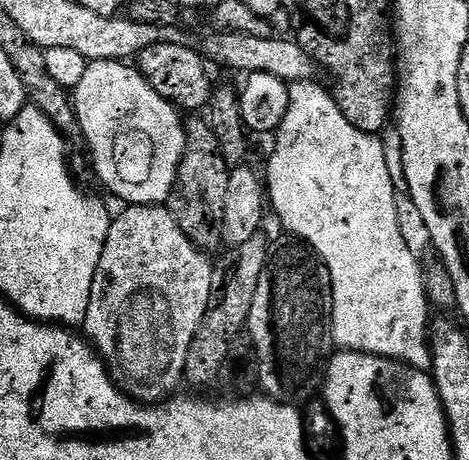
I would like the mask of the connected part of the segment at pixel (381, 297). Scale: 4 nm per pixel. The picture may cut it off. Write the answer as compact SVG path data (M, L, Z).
M314 80L291 83L288 92L288 112L278 133L275 135L275 138L277 137L276 151L272 154L272 163L268 166L268 174L266 173L267 197L270 199L271 207L274 206L274 210L283 226L294 235L300 237L297 239L311 246L316 251L316 254L327 264L327 268L331 272L331 284L334 288L333 343L344 350L382 355L386 358L404 362L416 370L431 371L432 353L427 342L430 332L430 317L428 318L430 303L426 295L424 270L420 268L422 266L421 261L407 247L406 240L402 237L402 230L398 225L397 191L394 188L394 180L384 146L379 142L381 139L377 135L367 134L358 128L354 128L354 124L350 124L350 120L346 120L346 116L341 112L335 97L329 91L327 94L317 84L318 82Z

